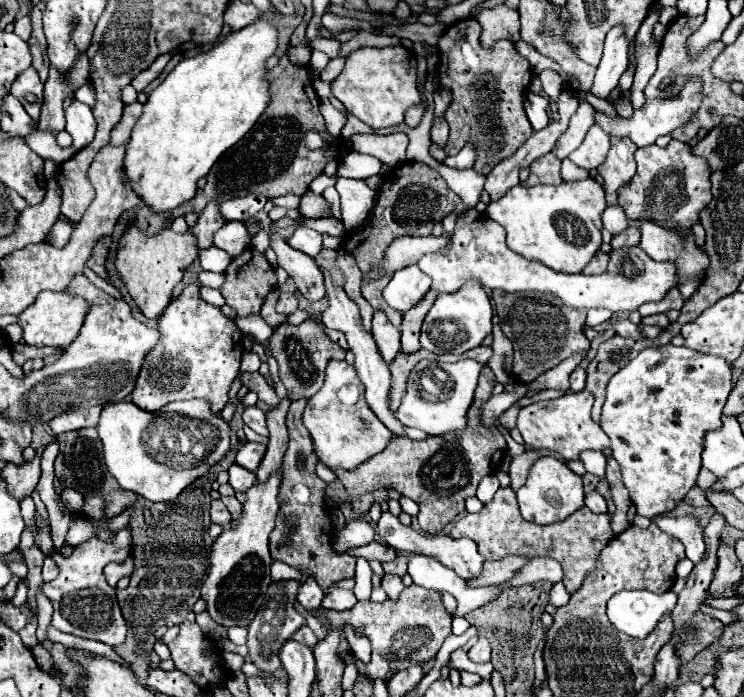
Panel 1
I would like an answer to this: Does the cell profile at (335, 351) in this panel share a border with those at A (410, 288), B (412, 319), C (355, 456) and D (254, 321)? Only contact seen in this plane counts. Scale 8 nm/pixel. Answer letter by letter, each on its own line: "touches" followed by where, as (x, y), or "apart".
A: apart
B: apart
C: touches (324, 376)
D: touches (269, 336)

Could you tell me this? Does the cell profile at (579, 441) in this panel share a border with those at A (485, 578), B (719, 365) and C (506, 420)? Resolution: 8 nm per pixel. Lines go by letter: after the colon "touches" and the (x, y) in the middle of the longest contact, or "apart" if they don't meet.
A: apart
B: touches (605, 433)
C: touches (516, 418)

